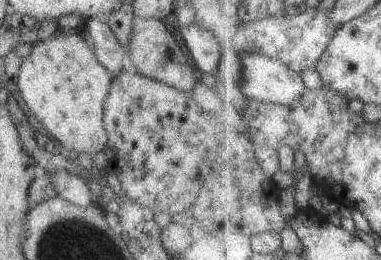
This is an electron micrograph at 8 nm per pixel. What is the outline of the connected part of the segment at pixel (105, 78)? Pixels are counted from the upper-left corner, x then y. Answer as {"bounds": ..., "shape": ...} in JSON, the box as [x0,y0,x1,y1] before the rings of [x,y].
{"bounds":[17,31,111,154],"shape":[[[80,31],[55,32],[45,40],[36,40],[28,56],[21,58],[17,88],[26,108],[35,116],[55,142],[79,154],[102,152],[107,134],[102,106],[111,74],[96,61],[86,36]]]}

